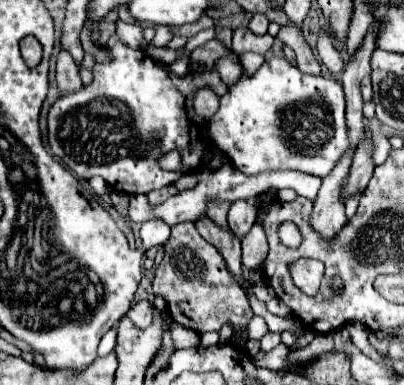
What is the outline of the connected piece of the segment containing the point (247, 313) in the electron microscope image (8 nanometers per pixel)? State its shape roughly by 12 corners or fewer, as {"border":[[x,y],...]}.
{"border":[[175,224],[153,276],[169,316],[197,334],[253,316],[223,256]]}

